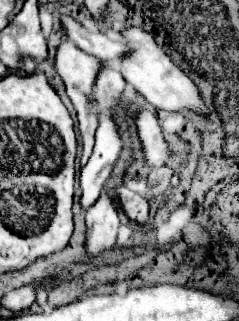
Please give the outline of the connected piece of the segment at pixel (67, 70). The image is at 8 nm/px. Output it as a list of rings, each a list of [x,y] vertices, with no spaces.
[[[62,42],[56,48],[56,56],[54,56],[54,70],[56,74],[64,80],[68,98],[72,100],[72,104],[78,110],[78,122],[80,122],[80,134],[82,134],[82,156],[80,156],[80,168],[84,168],[84,164],[88,162],[88,156],[92,156],[92,148],[94,148],[94,132],[96,132],[96,110],[92,106],[92,84],[96,80],[96,72],[100,70],[100,60],[82,52],[80,48],[76,48],[72,42]]]

